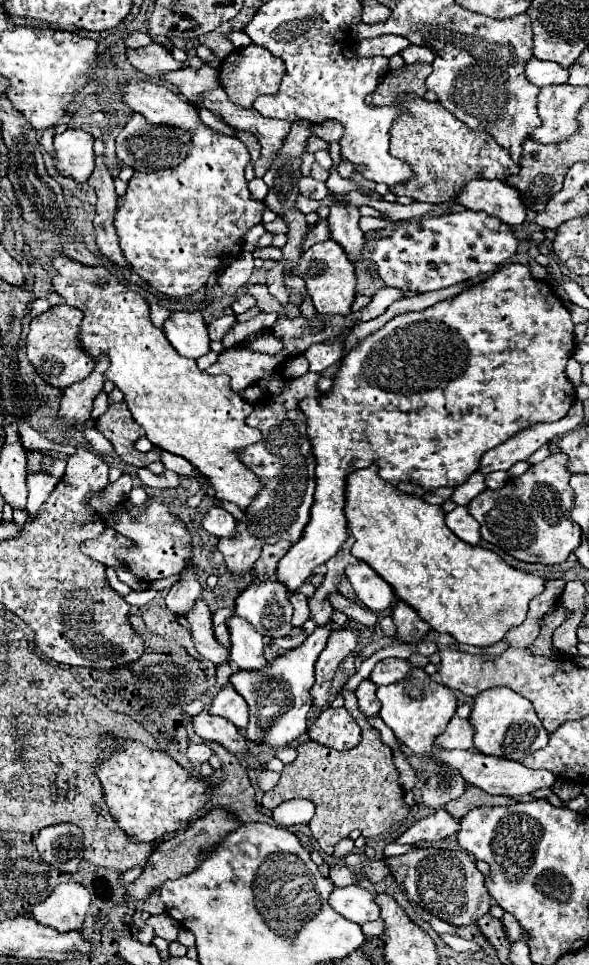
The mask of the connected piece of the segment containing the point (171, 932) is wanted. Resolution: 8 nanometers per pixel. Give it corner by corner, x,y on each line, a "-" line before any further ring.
159,914
159,916
149,916
147,924
155,930
155,936
165,938
167,942
177,940
179,934
179,922
175,918
171,918
169,914

